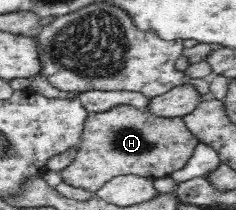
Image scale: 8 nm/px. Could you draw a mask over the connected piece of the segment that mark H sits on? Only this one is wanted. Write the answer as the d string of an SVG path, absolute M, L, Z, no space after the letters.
M129 104L113 106L104 112L89 113L84 124L82 144L69 166L61 170L62 181L96 193L115 176L136 174L153 179L182 170L190 160L199 138L184 124L182 117L156 116Z

